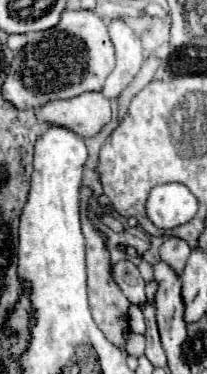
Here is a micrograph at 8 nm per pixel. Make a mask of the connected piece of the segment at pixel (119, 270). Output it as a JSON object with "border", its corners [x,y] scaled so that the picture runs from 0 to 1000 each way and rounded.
{"border":[[[580,695],[541,711],[541,738],[560,749],[560,759],[589,770],[589,781],[609,786],[609,797],[657,813],[657,818],[696,818],[705,807],[705,786],[696,786],[696,743],[676,738],[657,706],[638,695]]]}

